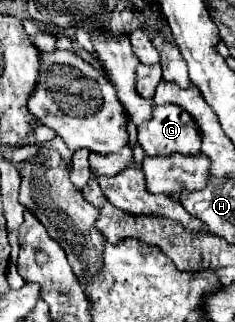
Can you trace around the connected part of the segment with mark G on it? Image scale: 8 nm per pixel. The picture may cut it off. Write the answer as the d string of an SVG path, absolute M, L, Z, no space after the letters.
M175 104L155 106L153 118L139 128L139 144L151 156L157 154L197 154L201 150L201 134L197 124L185 110Z

